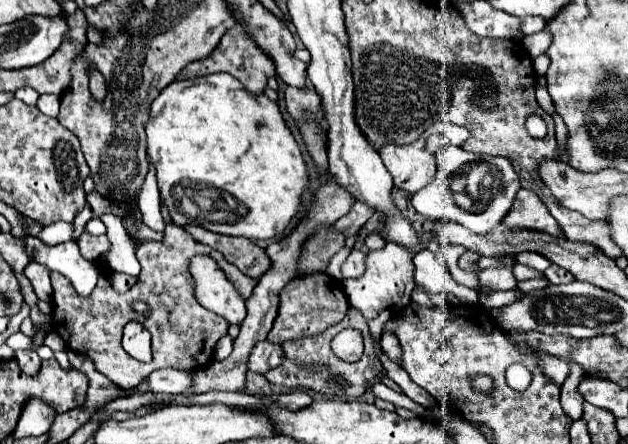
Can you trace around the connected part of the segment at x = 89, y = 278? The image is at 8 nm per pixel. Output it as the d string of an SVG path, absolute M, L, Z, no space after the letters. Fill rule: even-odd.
M32 235L24 237L22 241L26 243L26 251L32 261L38 261L52 271L60 271L64 277L70 279L70 283L80 295L92 293L100 277L100 267L84 259L74 241L66 241L56 247L48 247Z

